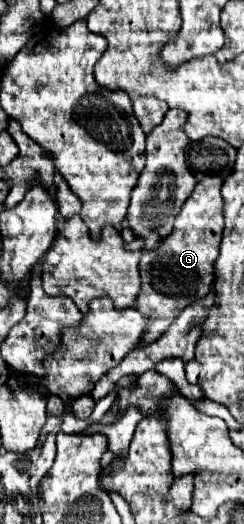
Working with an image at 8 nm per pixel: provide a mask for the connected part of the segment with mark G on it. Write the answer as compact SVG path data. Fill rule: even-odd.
M204 177L196 183L192 197L184 203L176 217L174 231L156 251L144 251L140 259L142 289L136 299L136 309L152 323L142 333L142 345L154 343L166 333L172 321L182 313L184 307L206 297L214 281L214 261L218 257L218 245L222 241L224 217L222 217L222 177Z

